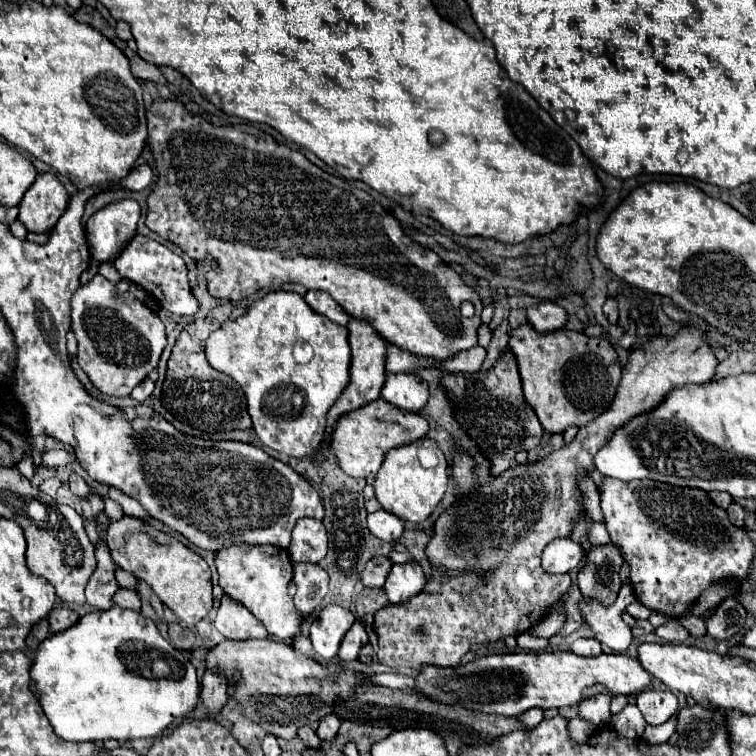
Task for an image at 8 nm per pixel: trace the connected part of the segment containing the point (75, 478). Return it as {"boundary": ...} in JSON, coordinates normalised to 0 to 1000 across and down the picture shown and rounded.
{"boundary":[[[94,626],[94,631],[91,631],[91,644],[94,644],[94,649],[97,649],[99,655],[104,655],[104,657],[112,657],[112,655],[120,652],[118,642],[115,642],[102,626]]]}

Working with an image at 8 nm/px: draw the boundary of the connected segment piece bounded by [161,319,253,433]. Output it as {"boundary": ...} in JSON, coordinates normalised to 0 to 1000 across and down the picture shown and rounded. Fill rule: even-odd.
{"boundary":[[[258,422],[245,430],[221,483],[221,499],[216,504],[216,538],[239,560],[247,560],[266,570],[308,570],[332,567],[332,552],[327,546],[327,530],[321,515],[298,493],[282,488],[269,467],[269,454],[290,433],[284,422]]]}

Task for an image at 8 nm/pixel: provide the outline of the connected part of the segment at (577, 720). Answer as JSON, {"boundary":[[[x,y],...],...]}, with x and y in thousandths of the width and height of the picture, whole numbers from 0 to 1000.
{"boundary":[[[762,947],[753,954],[751,964],[757,980],[761,980],[761,983],[771,983],[784,970],[786,960],[766,947]]]}

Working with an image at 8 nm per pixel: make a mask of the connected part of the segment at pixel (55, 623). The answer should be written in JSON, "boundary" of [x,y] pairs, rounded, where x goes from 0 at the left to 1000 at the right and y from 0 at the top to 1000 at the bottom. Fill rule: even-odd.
{"boundary":[[[70,803],[65,808],[65,813],[62,813],[62,821],[65,821],[65,829],[67,829],[70,837],[99,827],[102,819],[104,819],[104,813],[99,808],[94,808],[94,806],[86,806],[86,803]]]}

